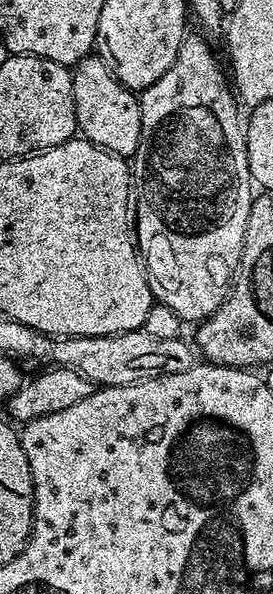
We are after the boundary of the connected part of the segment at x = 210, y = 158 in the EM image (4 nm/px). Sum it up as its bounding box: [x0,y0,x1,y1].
[133,36,253,323]

